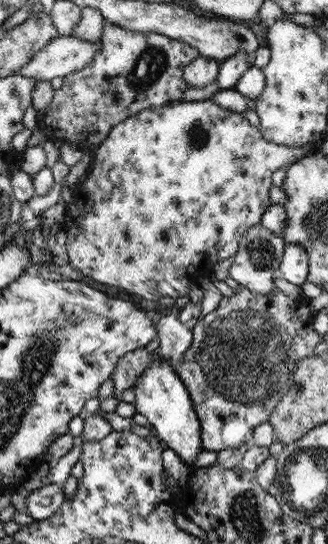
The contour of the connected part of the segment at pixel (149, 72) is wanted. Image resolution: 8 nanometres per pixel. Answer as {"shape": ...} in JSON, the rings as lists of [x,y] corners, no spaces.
{"shape":[[[105,23],[102,28],[102,37],[98,42],[100,44],[100,49],[96,53],[96,57],[86,65],[83,69],[74,71],[73,73],[67,74],[63,77],[62,86],[54,91],[54,96],[52,97],[52,102],[45,109],[40,110],[37,114],[39,125],[44,128],[47,132],[51,133],[57,128],[62,129],[62,138],[66,138],[66,142],[76,144],[84,149],[96,149],[101,146],[102,142],[109,136],[109,132],[118,123],[129,118],[129,116],[136,115],[138,112],[154,107],[162,107],[170,102],[178,102],[180,98],[184,95],[184,92],[189,87],[186,83],[184,72],[188,69],[190,61],[194,60],[196,57],[200,56],[199,50],[190,46],[188,43],[181,41],[180,39],[170,38],[162,33],[156,32],[133,32],[130,29],[123,28],[121,25],[114,25]]]}

